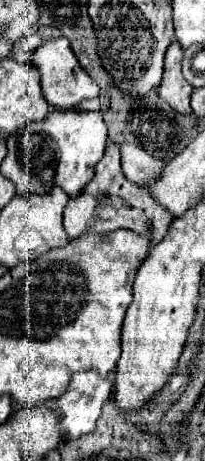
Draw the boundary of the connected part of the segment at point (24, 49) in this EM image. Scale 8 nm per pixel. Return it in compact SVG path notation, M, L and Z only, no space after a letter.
M36 33L22 37L20 43L18 43L18 53L16 53L18 61L20 61L20 63L28 63L30 57L32 57L32 53L34 53L34 49L36 49L38 45L40 45L40 37L38 37Z

